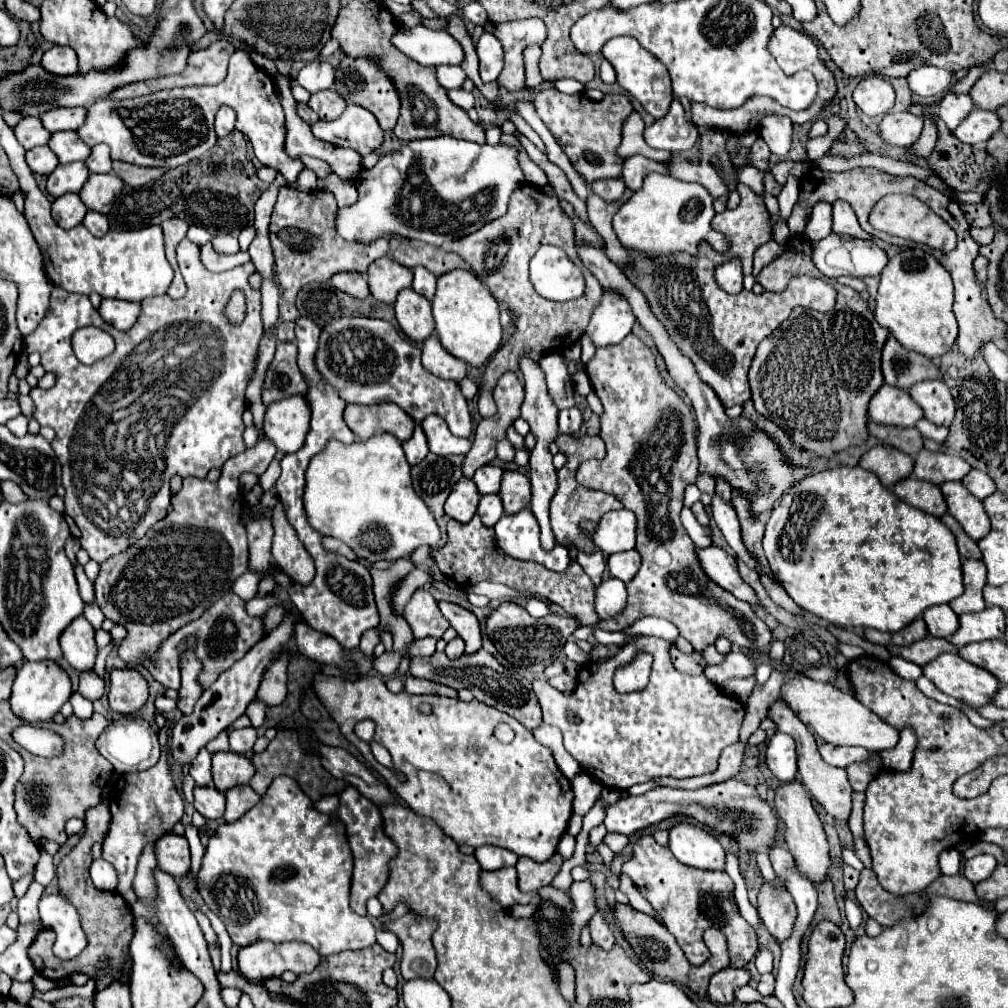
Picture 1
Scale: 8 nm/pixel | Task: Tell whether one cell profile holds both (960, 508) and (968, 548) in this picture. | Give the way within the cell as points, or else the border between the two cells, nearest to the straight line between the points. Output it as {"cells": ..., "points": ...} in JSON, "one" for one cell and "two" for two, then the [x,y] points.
{"cells":"two","points":[[948,512],[961,524],[963,531],[965,531],[965,533],[971,539],[973,539],[973,541],[977,542]]}

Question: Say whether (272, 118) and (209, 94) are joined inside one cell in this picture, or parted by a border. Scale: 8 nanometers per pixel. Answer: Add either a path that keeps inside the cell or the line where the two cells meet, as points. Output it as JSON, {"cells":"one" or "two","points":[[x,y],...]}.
{"cells":"one","points":[[264,108]]}

